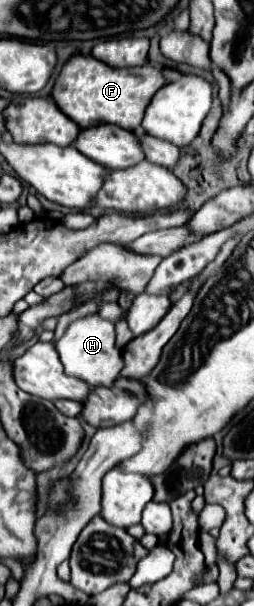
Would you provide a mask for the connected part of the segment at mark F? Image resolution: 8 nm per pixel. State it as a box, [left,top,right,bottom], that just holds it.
[51,53,165,131]

